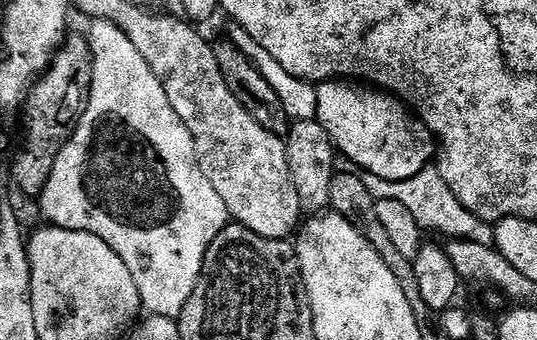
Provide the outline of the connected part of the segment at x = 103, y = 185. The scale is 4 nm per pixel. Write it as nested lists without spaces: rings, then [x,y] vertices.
[[[96,19],[89,25],[91,26],[90,32],[88,32],[90,55],[94,58],[90,90],[84,104],[82,117],[78,121],[78,126],[75,127],[74,134],[71,135],[70,140],[62,146],[56,165],[52,169],[52,177],[40,196],[42,215],[46,218],[45,222],[47,224],[63,227],[69,231],[92,233],[96,237],[100,237],[100,241],[107,243],[120,257],[120,261],[124,261],[124,265],[128,265],[128,269],[136,281],[138,292],[142,298],[141,306],[143,308],[147,307],[147,312],[150,315],[163,315],[169,319],[177,320],[184,309],[184,305],[194,295],[194,290],[198,284],[198,278],[202,276],[202,267],[206,263],[206,254],[212,245],[212,241],[216,241],[219,233],[226,228],[228,222],[226,207],[224,201],[221,200],[220,194],[212,187],[212,182],[208,181],[201,171],[192,133],[185,127],[184,121],[177,116],[175,109],[169,103],[168,93],[163,89],[161,80],[152,71],[144,57],[140,55],[139,50],[132,45],[132,41],[115,24],[109,23],[107,20]]]

